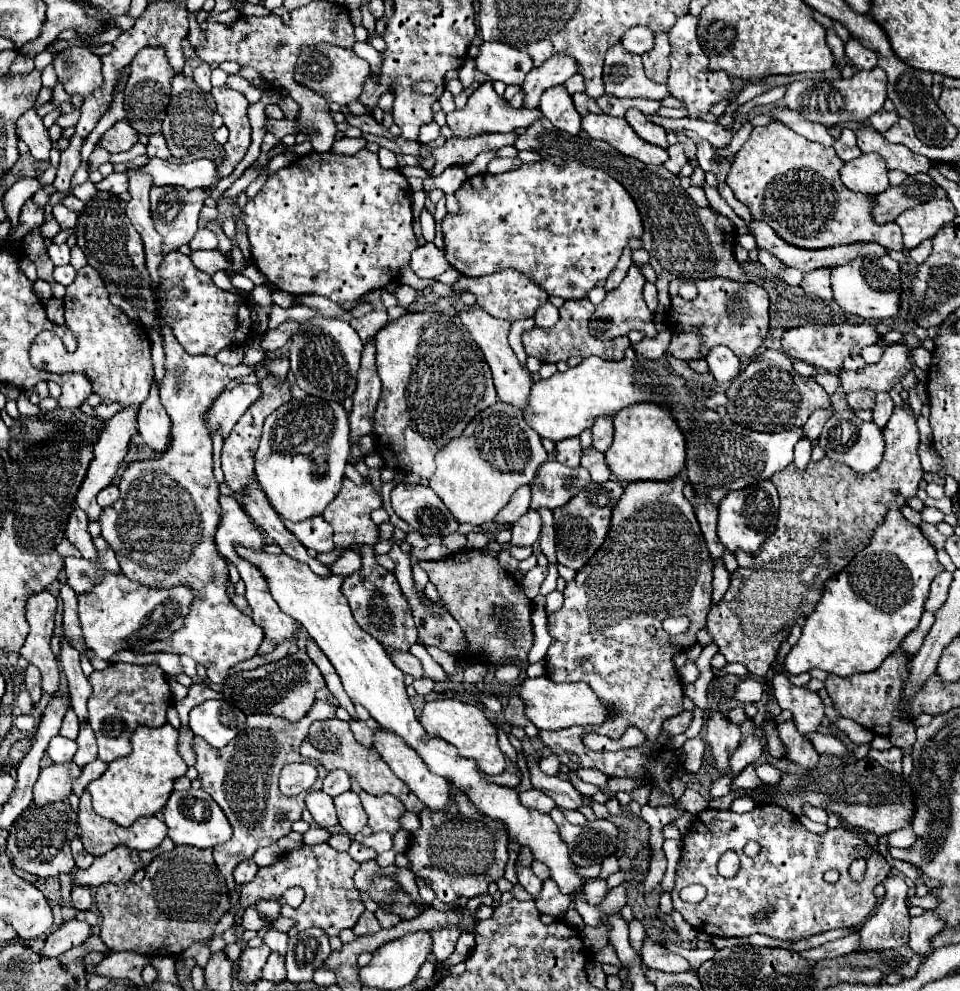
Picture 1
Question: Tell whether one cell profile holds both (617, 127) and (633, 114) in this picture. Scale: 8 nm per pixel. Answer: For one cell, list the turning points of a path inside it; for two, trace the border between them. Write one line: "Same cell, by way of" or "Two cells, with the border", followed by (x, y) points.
Two cells, with the border (625, 117), (625, 120), (635, 130), (639, 138), (646, 140), (649, 144), (659, 146), (659, 148), (667, 149)

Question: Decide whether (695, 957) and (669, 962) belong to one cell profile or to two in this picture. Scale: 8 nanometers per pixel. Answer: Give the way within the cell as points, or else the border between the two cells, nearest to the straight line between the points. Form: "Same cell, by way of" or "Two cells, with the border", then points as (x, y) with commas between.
Two cells, with the border (659, 942), (661, 946), (665, 946), (670, 952), (683, 956), (691, 964), (694, 971)

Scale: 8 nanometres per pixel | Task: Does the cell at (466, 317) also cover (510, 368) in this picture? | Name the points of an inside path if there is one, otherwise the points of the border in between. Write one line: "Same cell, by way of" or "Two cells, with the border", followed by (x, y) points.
Same cell, by way of (510, 366)

